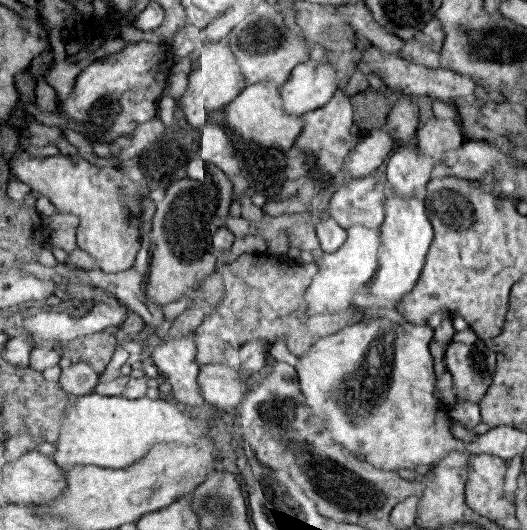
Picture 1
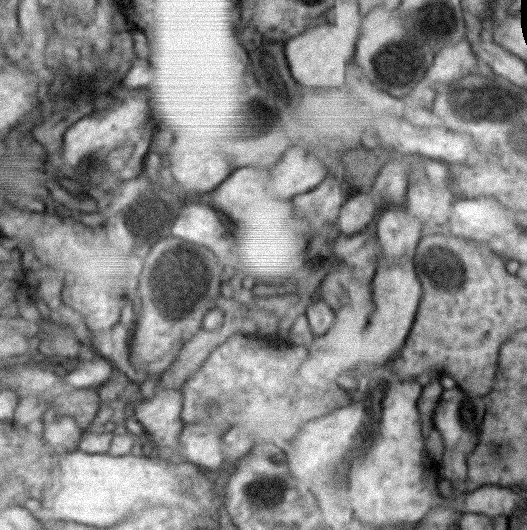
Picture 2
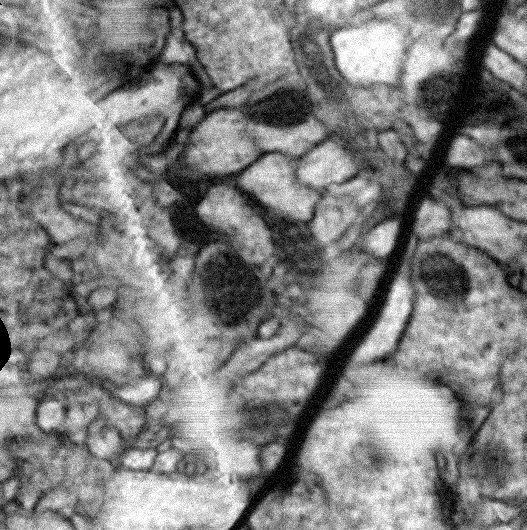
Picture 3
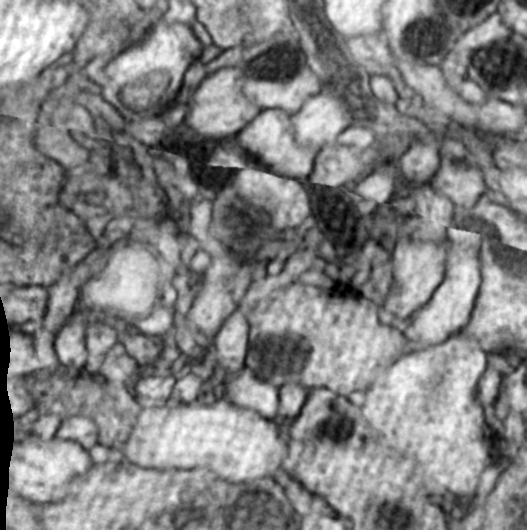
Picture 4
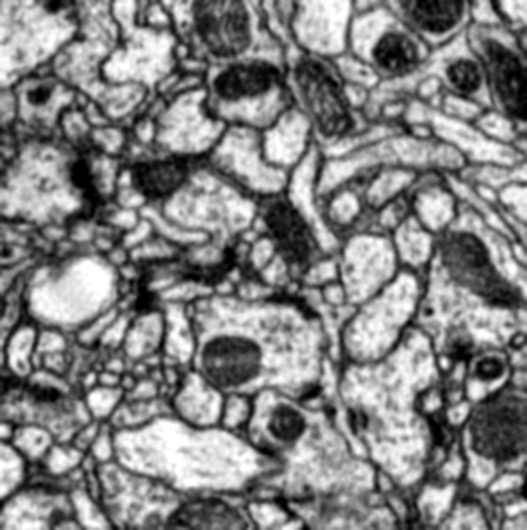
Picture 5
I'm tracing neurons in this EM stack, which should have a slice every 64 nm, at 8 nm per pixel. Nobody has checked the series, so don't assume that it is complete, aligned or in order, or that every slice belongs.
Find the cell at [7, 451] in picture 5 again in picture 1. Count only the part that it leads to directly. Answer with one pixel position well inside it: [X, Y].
[34, 480]

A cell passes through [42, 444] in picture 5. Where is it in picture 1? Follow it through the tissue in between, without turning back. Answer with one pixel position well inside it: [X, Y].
[16, 447]

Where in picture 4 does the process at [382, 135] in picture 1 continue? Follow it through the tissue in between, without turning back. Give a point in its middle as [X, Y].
[376, 191]

